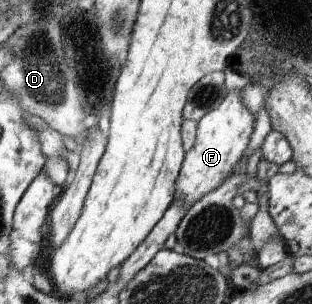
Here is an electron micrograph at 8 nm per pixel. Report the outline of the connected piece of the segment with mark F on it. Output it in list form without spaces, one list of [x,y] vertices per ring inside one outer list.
[[[239,91],[228,95],[218,108],[209,111],[198,123],[194,143],[184,156],[175,181],[175,199],[181,202],[181,207],[186,211],[206,194],[218,189],[243,158],[253,132],[255,117],[242,103]]]

